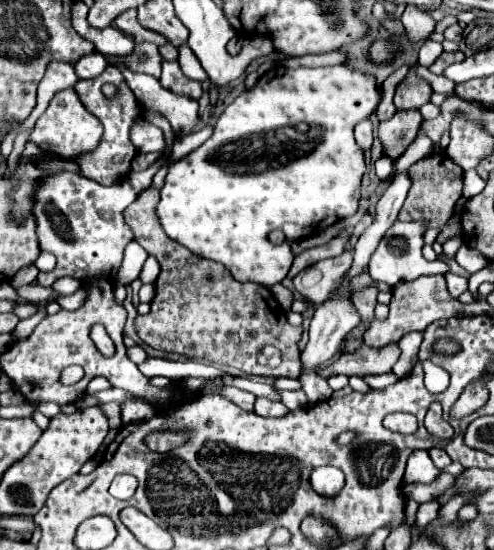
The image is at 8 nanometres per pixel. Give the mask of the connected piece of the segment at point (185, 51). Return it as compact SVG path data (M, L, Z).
M186 44L179 46L179 58L177 58L177 60L179 60L179 64L181 64L183 74L189 76L191 80L197 80L197 82L201 82L201 84L205 84L205 82L209 80L209 76L207 76L207 72L203 70L203 66L201 66L197 56L191 52L191 48Z

